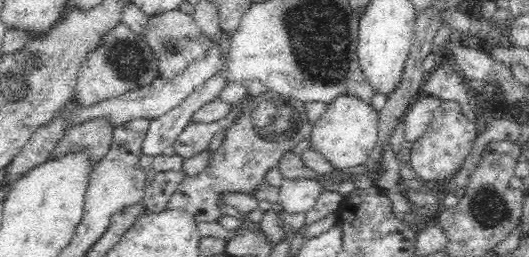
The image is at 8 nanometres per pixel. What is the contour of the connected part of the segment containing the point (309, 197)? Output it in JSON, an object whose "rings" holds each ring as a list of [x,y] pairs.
{"rings":[[[284,179],[280,186],[279,203],[288,213],[305,214],[315,207],[316,200],[322,192],[322,187],[315,180]]]}

